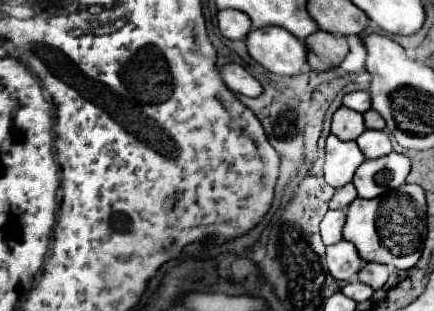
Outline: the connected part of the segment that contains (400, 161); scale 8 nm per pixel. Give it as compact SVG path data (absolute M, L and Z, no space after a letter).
M392 151L390 155L384 155L380 159L366 159L356 175L354 175L354 187L358 191L358 197L364 199L376 199L380 195L386 195L388 191L396 191L396 187L406 183L406 177L410 173L410 159L402 153Z

